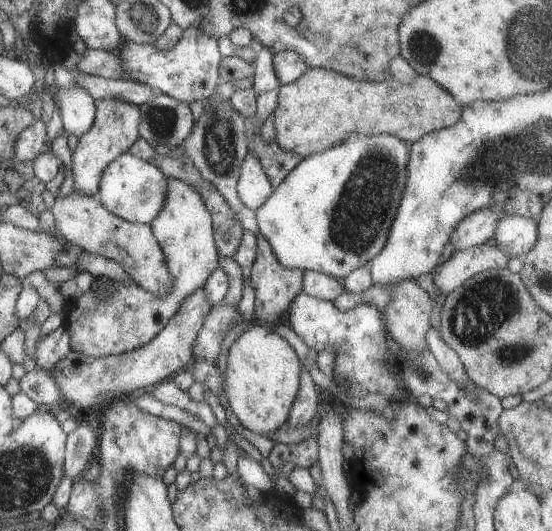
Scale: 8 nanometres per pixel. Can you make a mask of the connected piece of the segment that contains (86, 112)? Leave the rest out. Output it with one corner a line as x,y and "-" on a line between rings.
55,65
54,95
57,95
59,111
64,131
81,137
93,125
96,113
96,100
83,85
79,85
71,70

